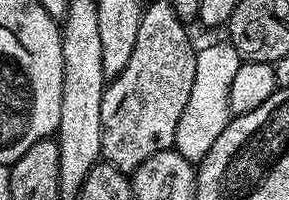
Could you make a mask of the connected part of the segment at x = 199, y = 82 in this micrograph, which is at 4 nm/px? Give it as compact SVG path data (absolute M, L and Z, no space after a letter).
M230 43L224 45L207 45L196 52L197 75L193 75L193 91L189 91L189 103L185 103L185 111L181 111L181 123L177 123L174 149L193 163L203 160L203 157L213 147L217 135L225 131L232 119L229 107L229 87L237 76L237 67L241 60L237 51Z

